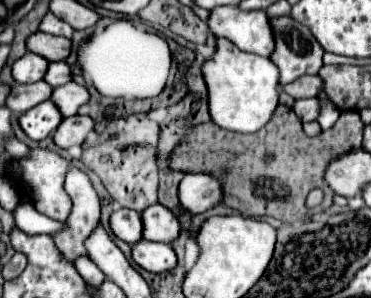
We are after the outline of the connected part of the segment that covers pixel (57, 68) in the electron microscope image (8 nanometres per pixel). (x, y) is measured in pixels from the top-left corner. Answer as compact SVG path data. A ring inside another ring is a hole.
M50 62L50 68L48 68L44 80L52 88L68 84L68 82L72 82L72 70L70 70L70 66L66 62Z

